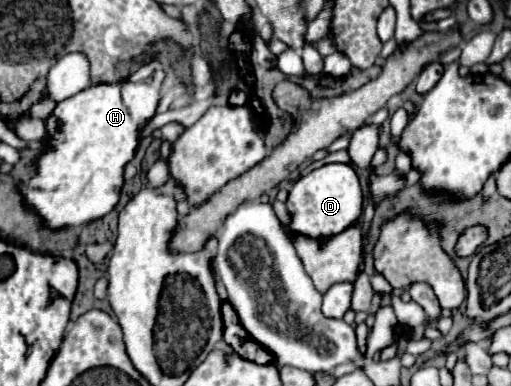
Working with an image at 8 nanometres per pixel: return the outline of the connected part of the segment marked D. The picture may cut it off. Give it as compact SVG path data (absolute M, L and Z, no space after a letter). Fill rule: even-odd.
M326 163L300 177L288 195L286 207L292 215L290 231L306 237L328 237L344 231L358 221L362 213L362 189L358 175L348 163Z

